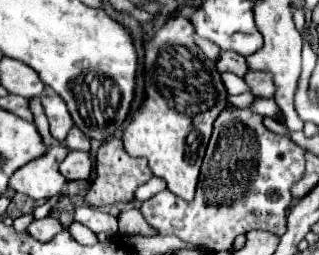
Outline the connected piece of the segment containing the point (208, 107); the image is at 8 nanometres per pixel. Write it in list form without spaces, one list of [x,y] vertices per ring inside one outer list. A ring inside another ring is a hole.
[[[178,16],[168,20],[158,32],[154,32],[152,38],[144,42],[144,82],[146,98],[124,128],[124,148],[130,156],[144,156],[154,176],[166,180],[170,192],[182,196],[184,200],[192,200],[200,164],[212,134],[212,124],[216,116],[220,116],[220,112],[228,108],[228,92],[224,88],[216,64],[210,58],[206,58],[206,54],[202,54],[202,50],[196,46],[194,28],[186,18]]]

